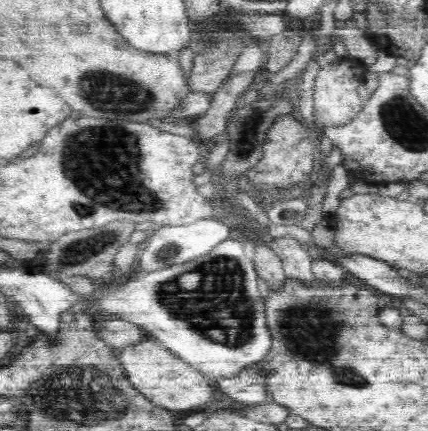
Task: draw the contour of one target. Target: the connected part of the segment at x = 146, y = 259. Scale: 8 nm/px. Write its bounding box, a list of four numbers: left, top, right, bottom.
[140,215,234,271]

